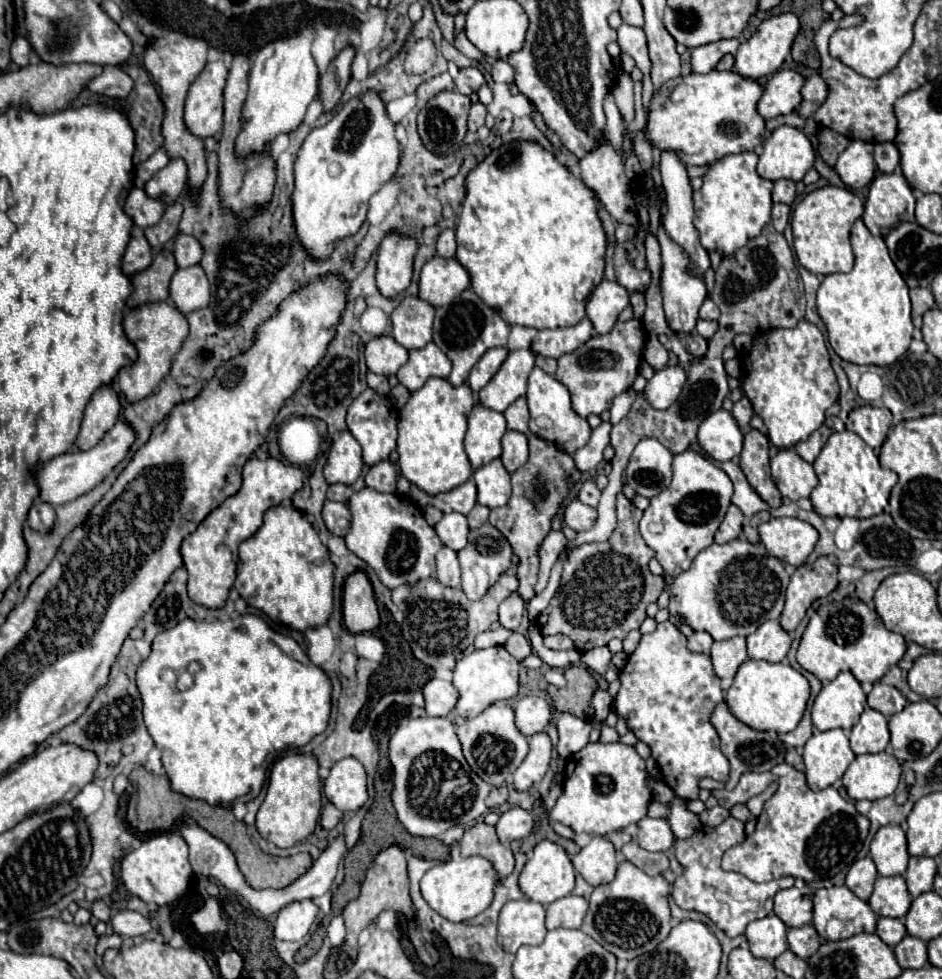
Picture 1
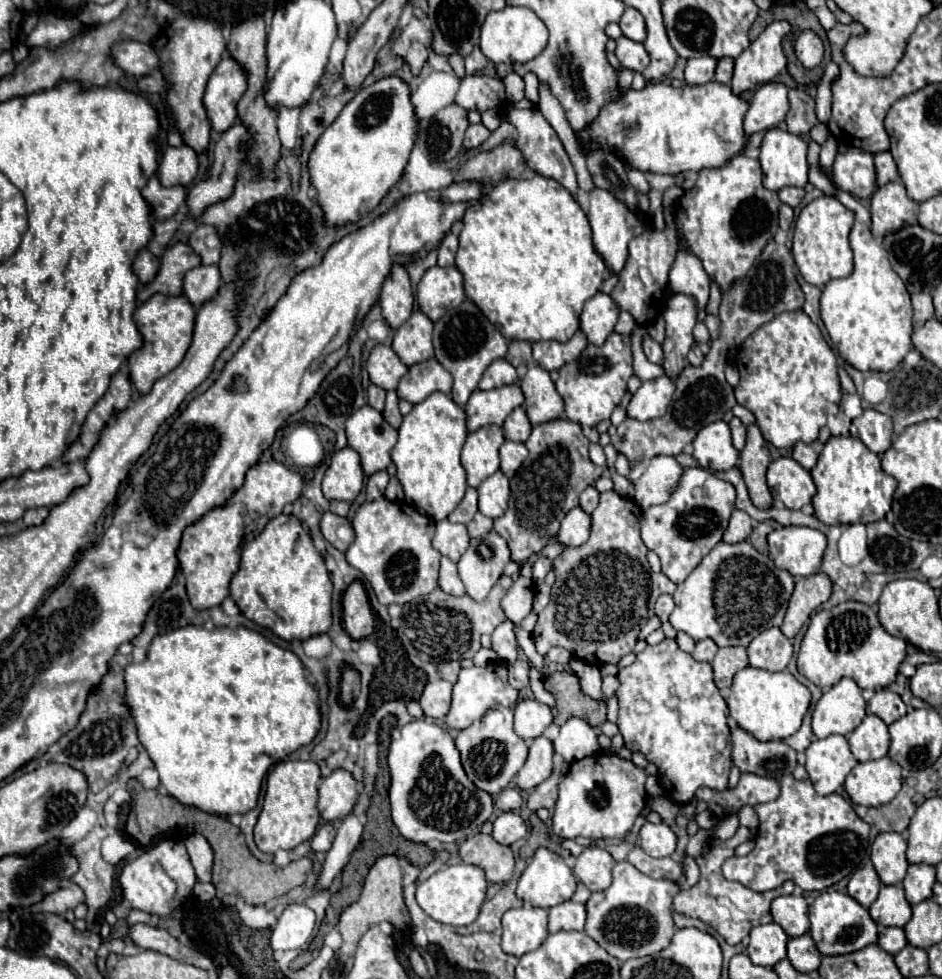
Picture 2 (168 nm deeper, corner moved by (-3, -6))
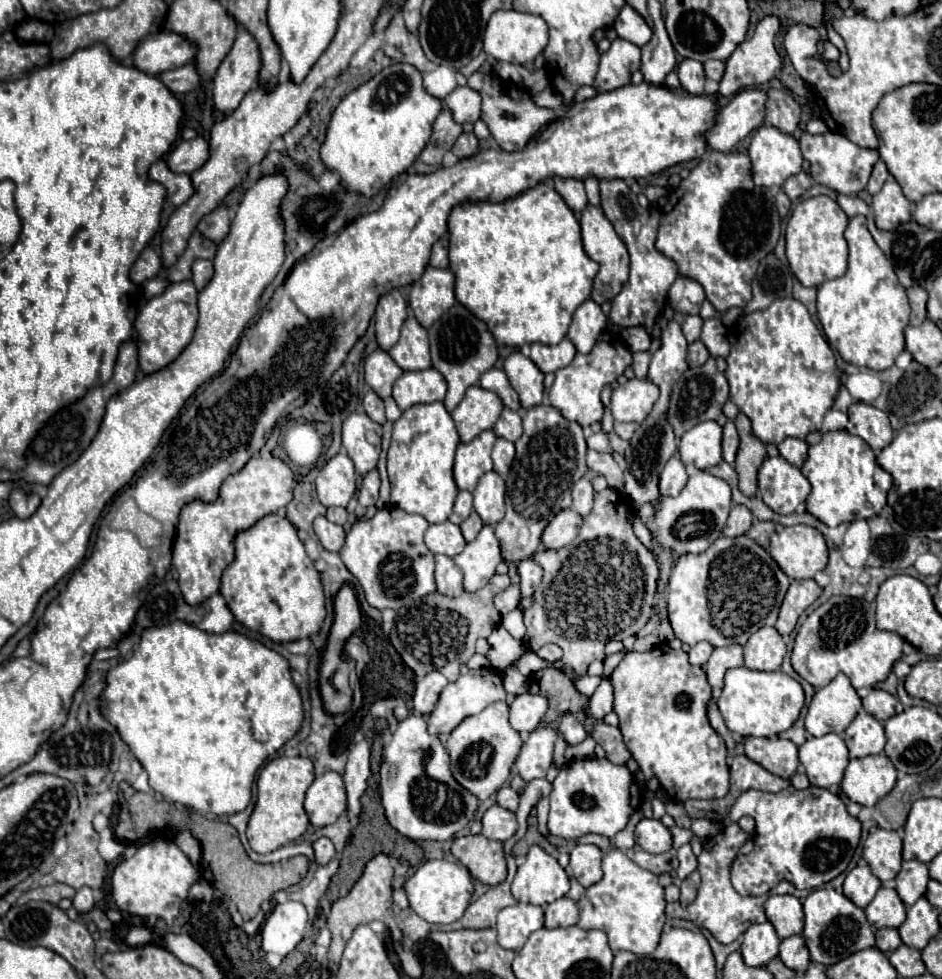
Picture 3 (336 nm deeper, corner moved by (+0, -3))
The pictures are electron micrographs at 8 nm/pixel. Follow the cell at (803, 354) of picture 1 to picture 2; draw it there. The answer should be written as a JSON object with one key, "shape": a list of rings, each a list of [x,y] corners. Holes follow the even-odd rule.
{"shape":[[[802,310],[778,314],[766,326],[760,326],[740,348],[736,356],[736,368],[740,372],[740,384],[734,388],[736,400],[740,406],[748,408],[756,416],[756,424],[762,430],[762,436],[776,448],[792,448],[800,442],[814,442],[822,426],[826,426],[828,414],[826,408],[838,412],[840,404],[840,380],[836,368],[836,356],[824,340],[820,328],[806,318]]]}

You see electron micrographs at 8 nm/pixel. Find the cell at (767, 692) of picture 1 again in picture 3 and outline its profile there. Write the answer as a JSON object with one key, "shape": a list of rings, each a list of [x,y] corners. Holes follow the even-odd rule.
{"shape":[[[735,667],[725,675],[725,687],[717,705],[729,731],[737,733],[739,737],[775,737],[797,721],[803,701],[805,695],[801,685],[783,671],[765,673],[751,671],[747,667]]]}

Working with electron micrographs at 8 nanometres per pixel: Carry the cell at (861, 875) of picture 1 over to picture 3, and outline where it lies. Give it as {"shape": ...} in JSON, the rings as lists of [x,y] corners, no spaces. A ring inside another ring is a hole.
{"shape":[[[859,863],[853,871],[847,873],[845,883],[843,883],[843,893],[857,907],[865,909],[871,903],[871,899],[875,897],[875,893],[879,891],[879,887],[881,887],[881,881],[871,873],[869,865]]]}

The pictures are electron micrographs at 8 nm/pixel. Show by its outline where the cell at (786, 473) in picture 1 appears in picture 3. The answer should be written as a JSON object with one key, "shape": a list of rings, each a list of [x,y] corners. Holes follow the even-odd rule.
{"shape":[[[767,457],[759,467],[759,493],[767,507],[779,515],[789,515],[811,493],[811,483],[783,457]]]}

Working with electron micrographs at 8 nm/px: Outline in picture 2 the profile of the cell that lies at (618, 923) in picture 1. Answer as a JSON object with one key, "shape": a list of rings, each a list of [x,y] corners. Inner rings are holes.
{"shape":[[[626,860],[614,864],[612,878],[610,888],[594,892],[586,902],[588,920],[584,932],[620,962],[664,950],[676,932],[672,898],[680,892],[680,886],[674,880],[654,880]]]}

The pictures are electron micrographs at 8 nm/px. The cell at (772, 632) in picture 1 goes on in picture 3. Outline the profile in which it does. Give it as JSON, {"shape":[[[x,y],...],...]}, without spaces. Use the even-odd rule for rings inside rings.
{"shape":[[[761,627],[743,645],[745,667],[755,671],[777,671],[785,653],[785,641],[775,631],[775,627]]]}

